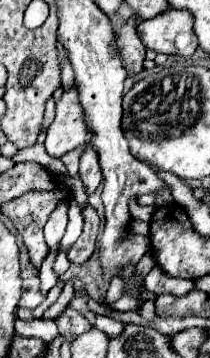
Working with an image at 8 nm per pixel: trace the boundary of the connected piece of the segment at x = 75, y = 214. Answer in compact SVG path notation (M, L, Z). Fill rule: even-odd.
M70 199L70 203L68 203L68 227L66 227L66 233L64 233L64 237L62 237L62 247L66 249L66 247L70 247L78 237L80 237L80 233L82 233L82 209L80 209L80 205L76 203L76 199Z

